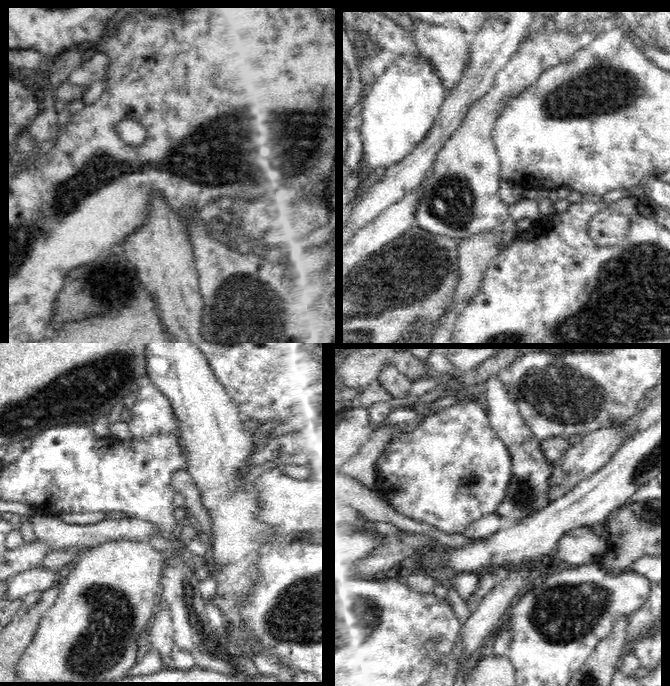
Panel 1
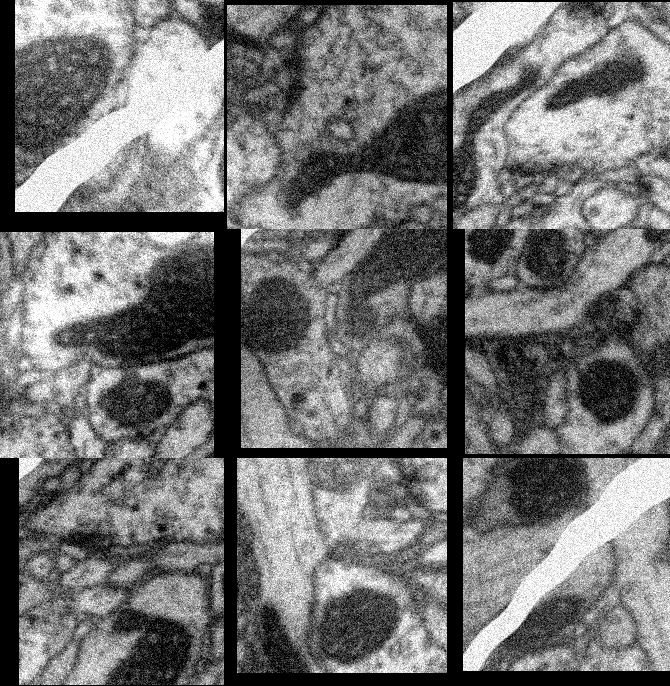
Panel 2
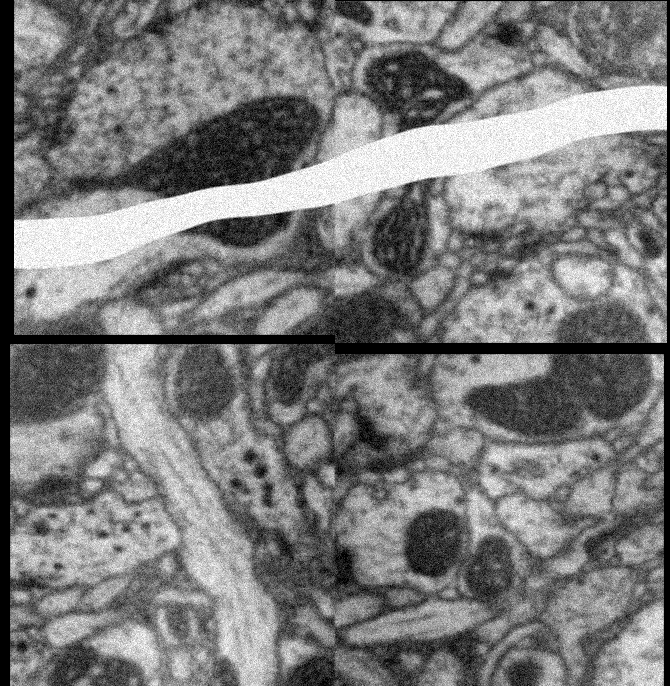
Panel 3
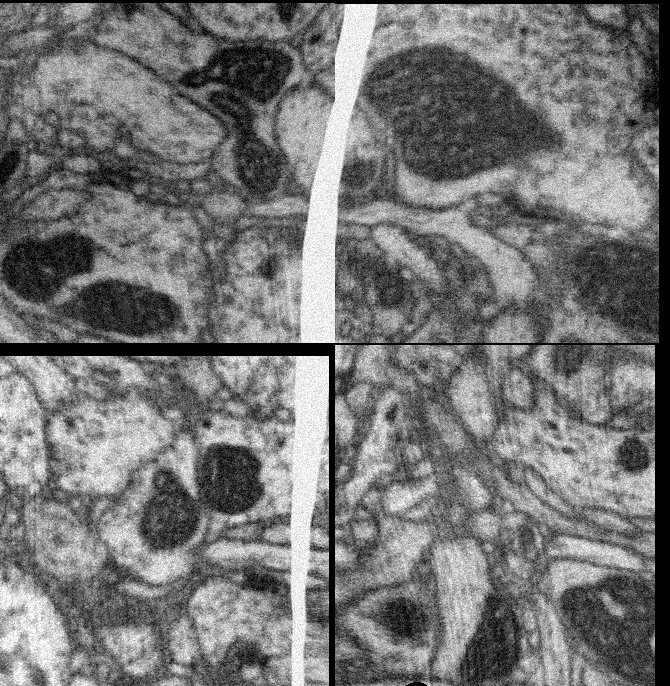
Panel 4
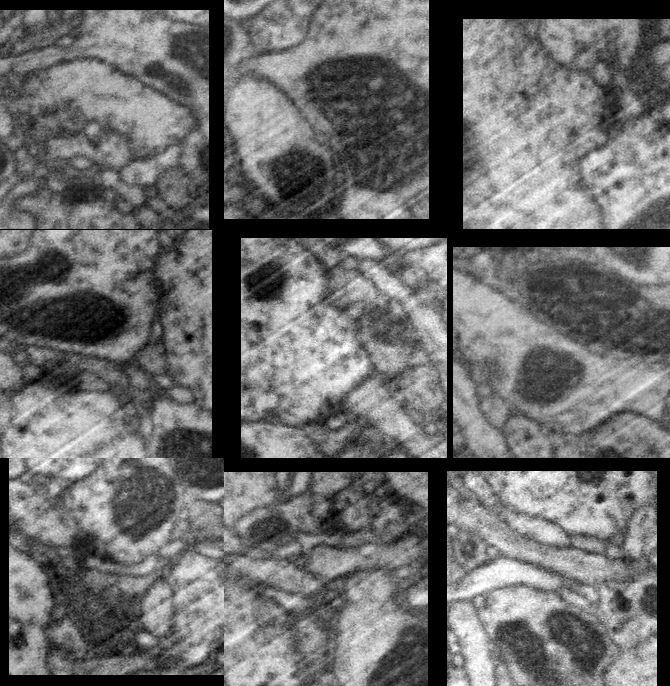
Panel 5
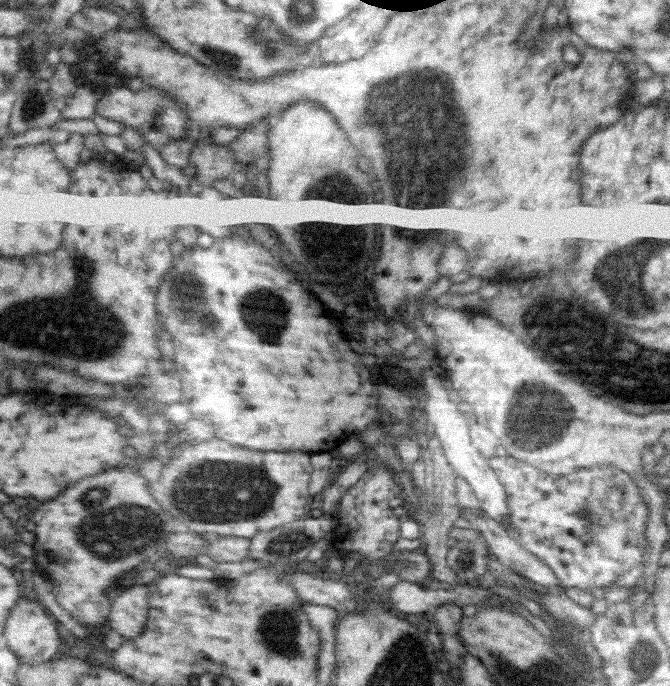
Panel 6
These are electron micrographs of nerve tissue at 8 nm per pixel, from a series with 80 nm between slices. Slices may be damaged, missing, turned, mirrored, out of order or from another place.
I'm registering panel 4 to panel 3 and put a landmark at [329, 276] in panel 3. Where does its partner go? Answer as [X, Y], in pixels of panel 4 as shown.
[357, 209]

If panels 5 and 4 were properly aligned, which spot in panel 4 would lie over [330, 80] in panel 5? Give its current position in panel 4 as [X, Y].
[393, 74]

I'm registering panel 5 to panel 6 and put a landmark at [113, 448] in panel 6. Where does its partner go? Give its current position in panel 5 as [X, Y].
[114, 422]

